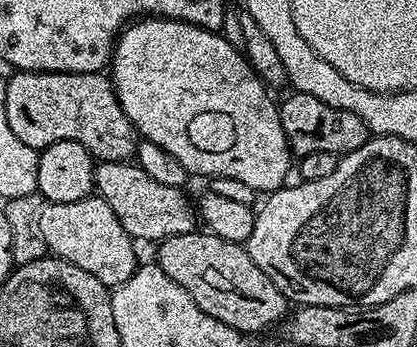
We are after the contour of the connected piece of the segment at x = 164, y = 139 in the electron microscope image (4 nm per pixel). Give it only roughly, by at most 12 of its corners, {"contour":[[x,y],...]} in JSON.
{"contour":[[138,18],[136,135],[257,194],[291,176],[278,101],[220,32]]}

